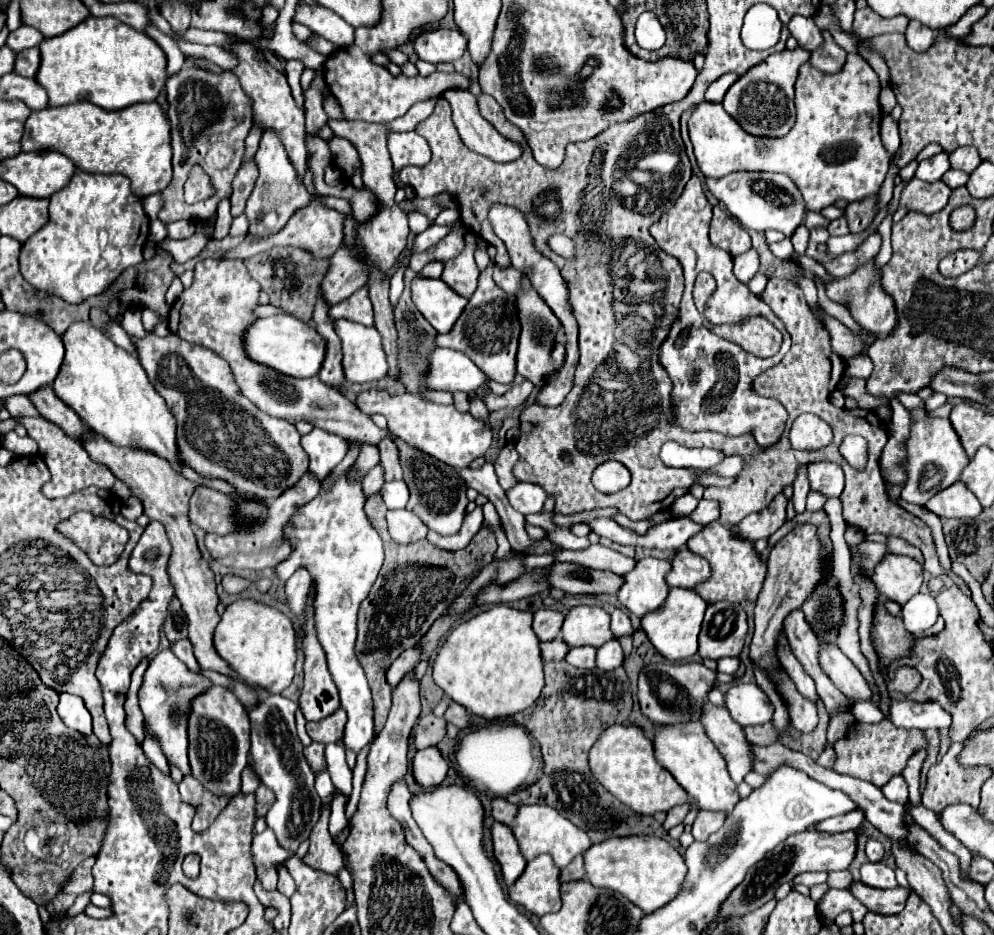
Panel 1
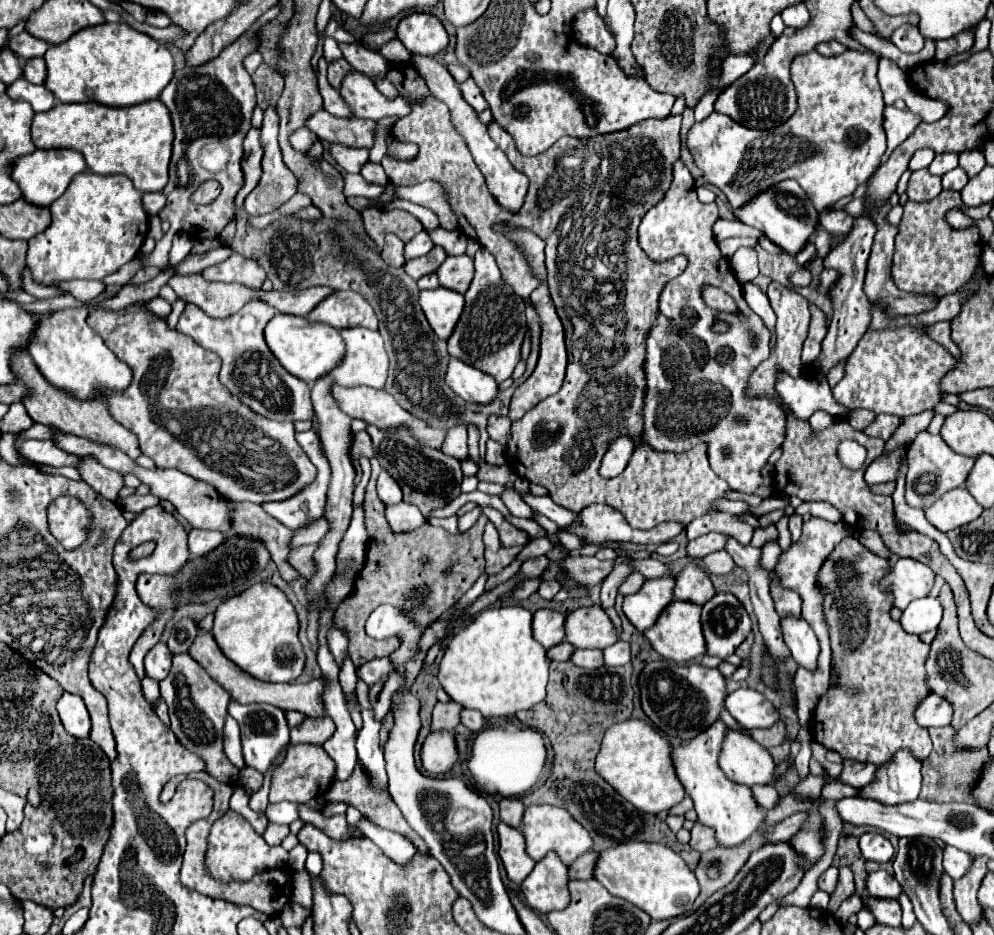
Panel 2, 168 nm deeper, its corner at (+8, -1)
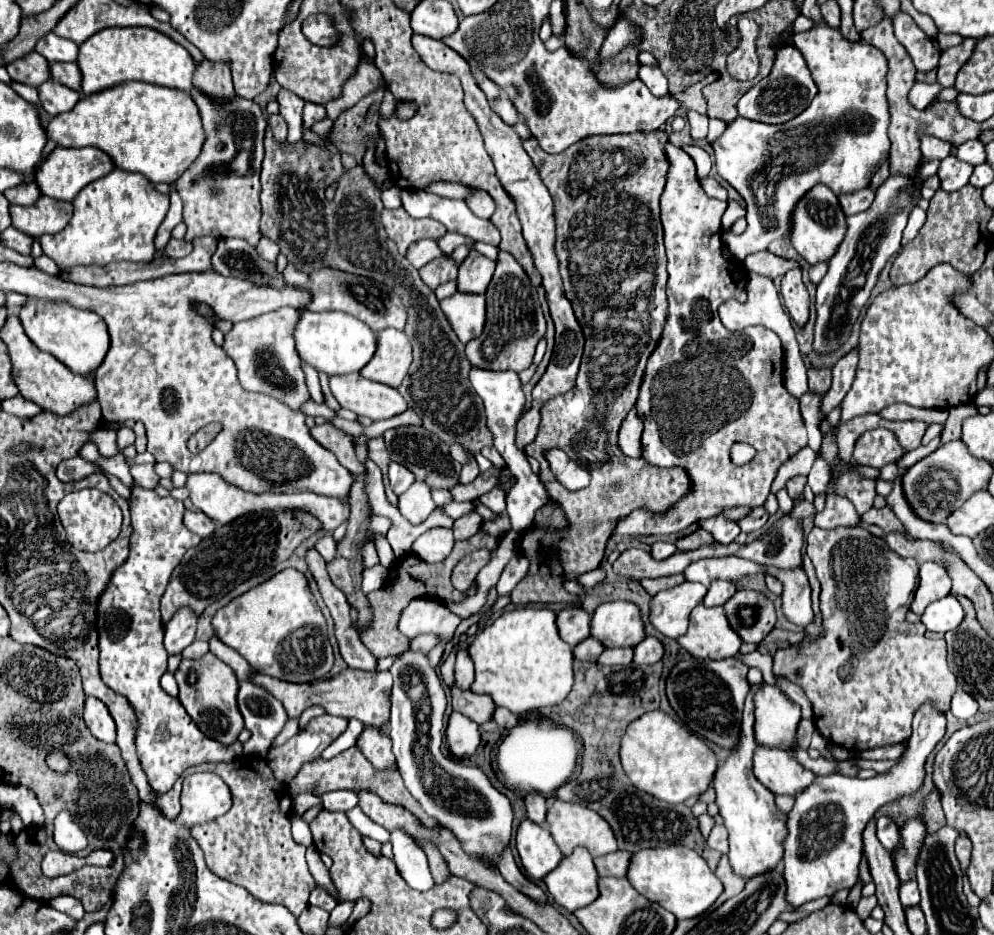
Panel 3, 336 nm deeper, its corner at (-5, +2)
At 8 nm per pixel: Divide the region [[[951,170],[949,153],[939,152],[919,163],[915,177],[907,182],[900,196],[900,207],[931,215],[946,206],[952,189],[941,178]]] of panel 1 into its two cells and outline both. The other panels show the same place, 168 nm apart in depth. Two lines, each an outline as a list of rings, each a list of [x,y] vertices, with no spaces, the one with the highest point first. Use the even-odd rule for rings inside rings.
[[[941,151],[935,156],[932,156],[932,158],[921,161],[918,169],[916,169],[915,177],[924,182],[936,182],[940,180],[948,170],[951,170],[949,153]]]
[[[914,177],[907,183],[901,192],[899,206],[925,215],[942,210],[952,192],[952,189],[941,179],[936,182],[924,182]]]

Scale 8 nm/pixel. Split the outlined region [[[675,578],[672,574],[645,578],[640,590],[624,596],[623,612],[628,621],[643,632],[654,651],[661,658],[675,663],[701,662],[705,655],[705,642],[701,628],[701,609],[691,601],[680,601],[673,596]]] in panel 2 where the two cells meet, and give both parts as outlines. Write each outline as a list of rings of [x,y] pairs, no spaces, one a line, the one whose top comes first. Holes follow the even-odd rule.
[[[672,574],[645,578],[640,590],[624,596],[623,612],[628,621],[643,632],[656,623],[660,612],[675,598],[675,578]]]
[[[674,599],[660,612],[656,623],[650,628],[643,630],[643,637],[648,639],[654,651],[661,658],[675,663],[701,662],[705,655],[705,642],[701,628],[701,609],[698,604],[691,601]]]

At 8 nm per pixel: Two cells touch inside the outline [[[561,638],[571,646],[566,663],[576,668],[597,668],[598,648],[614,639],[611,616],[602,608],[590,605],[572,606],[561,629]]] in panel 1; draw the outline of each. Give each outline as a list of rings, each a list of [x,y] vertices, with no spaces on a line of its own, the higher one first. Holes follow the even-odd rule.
[[[572,606],[565,613],[560,636],[568,646],[593,646],[598,649],[614,639],[611,616],[599,607]]]
[[[593,646],[571,647],[565,657],[566,663],[581,669],[597,668],[597,652],[598,649]]]

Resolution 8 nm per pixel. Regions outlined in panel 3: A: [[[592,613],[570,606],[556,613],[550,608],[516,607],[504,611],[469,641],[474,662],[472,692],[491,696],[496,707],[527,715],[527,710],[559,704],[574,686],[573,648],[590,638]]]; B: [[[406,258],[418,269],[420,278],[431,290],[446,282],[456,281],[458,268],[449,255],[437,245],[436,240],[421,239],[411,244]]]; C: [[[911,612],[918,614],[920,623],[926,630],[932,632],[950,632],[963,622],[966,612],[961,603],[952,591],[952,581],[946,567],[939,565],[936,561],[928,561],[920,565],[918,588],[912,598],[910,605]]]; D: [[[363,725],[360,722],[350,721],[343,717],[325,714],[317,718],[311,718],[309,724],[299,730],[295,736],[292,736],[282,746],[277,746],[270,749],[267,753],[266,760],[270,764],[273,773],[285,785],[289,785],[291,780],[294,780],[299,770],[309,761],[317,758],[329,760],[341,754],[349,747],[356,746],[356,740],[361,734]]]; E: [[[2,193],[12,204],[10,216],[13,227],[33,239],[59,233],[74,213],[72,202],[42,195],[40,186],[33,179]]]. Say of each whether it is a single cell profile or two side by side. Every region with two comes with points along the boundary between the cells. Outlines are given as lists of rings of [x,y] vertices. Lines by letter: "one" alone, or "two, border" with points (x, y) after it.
A: two, border (557, 613), (555, 623), (558, 633), (564, 641), (573, 647)
B: two, border (446, 255), (436, 257), (418, 269)
C: two, border (952, 593), (950, 592), (933, 601), (921, 616)
D: two, border (350, 721), (334, 739), (320, 756)
E: two, border (42, 195), (31, 205), (12, 205)

